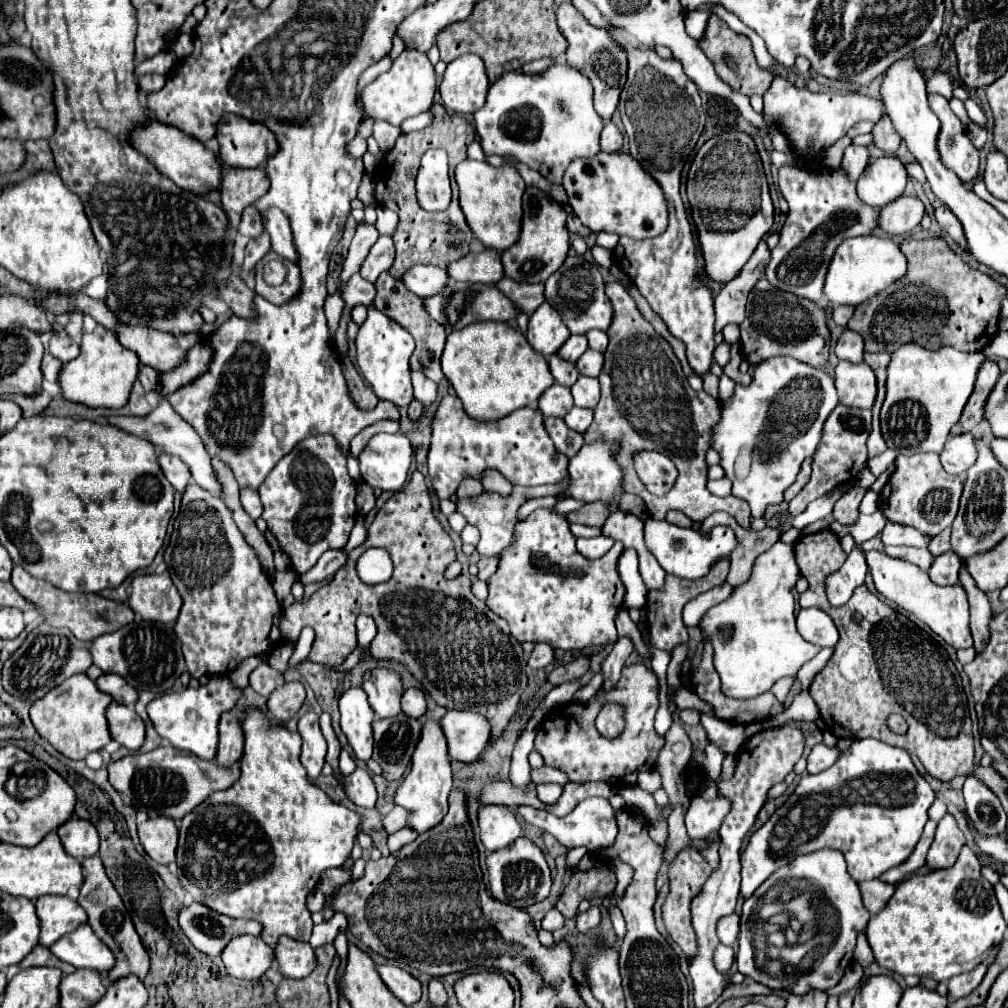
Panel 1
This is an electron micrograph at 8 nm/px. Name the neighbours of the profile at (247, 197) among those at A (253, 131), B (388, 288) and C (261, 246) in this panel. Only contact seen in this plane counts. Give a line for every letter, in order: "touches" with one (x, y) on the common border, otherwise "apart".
A: touches (245, 168)
B: apart
C: apart

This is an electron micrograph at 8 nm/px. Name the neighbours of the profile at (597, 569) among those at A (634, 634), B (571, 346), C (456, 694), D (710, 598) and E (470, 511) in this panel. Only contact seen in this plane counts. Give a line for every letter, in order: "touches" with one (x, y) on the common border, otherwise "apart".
A: touches (614, 623)
B: apart
C: touches (504, 620)
D: apart
E: touches (511, 541)

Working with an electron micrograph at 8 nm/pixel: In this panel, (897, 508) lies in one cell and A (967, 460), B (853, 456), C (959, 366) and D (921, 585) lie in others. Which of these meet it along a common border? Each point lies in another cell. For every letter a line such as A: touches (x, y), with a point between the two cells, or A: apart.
A: touches (947, 471)
B: apart
C: touches (919, 452)
D: apart

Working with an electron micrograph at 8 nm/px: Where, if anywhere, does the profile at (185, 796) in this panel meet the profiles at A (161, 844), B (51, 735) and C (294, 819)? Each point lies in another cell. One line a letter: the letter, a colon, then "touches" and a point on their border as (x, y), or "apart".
A: touches (166, 816)
B: apart
C: touches (212, 793)

